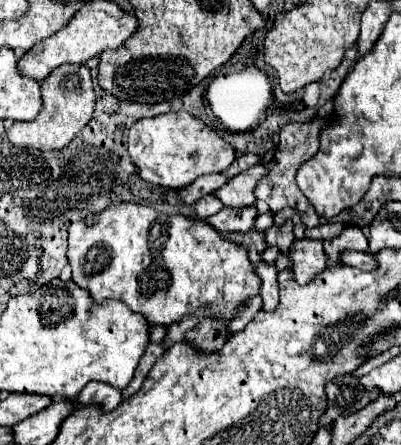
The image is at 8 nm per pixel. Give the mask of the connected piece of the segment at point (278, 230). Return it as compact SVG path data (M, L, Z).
M285 220L285 224L273 224L269 230L265 230L265 234L267 234L267 246L275 244L279 246L281 252L289 252L289 246L295 240L291 220Z

